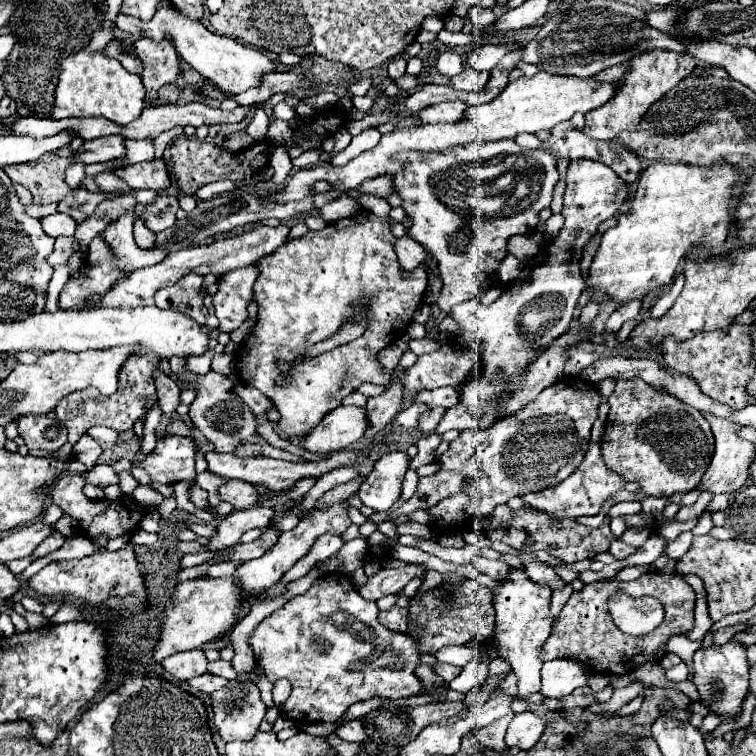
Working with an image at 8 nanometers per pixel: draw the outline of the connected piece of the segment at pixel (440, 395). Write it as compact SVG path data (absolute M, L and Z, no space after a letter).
M437 387L437 389L423 389L413 395L413 403L423 403L427 407L453 407L457 403L457 389L455 387Z

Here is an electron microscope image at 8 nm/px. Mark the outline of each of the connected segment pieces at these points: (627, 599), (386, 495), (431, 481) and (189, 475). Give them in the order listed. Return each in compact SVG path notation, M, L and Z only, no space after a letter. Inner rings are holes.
M619 592L613 595L609 601L609 612L617 627L627 635L647 635L665 617L665 609L655 597L631 598L629 595Z
M393 451L383 455L365 483L359 487L359 497L363 505L373 507L375 511L387 511L401 493L401 483L407 471L409 455L407 451Z
M437 471L435 475L421 477L417 483L415 495L405 505L401 505L393 515L389 515L387 521L397 515L409 515L415 509L429 509L435 503L439 503L441 499L445 499L453 493L459 493L463 483L465 483L465 477L455 471Z
M185 437L159 439L155 449L143 459L132 462L132 467L149 471L153 481L173 485L177 481L195 483L195 441Z

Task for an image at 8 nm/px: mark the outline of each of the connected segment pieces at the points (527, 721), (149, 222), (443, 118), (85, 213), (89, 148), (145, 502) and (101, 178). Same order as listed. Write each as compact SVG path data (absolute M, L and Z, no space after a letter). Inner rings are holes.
M523 711L523 713L515 715L511 725L507 727L505 743L507 743L507 747L517 747L517 749L527 751L539 741L543 731L545 731L545 721L537 715L533 715L531 711Z
M173 195L159 197L155 203L147 205L141 217L145 219L145 227L151 229L153 233L165 231L175 223L175 213L179 209L179 201Z
M445 101L419 111L419 119L423 123L457 123L465 115L463 101Z
M79 189L79 191L71 191L61 203L59 203L59 211L61 213L67 213L71 215L75 221L85 221L93 211L95 207L103 201L103 195L97 195L93 191L87 191L87 189Z
M109 135L109 137L99 137L95 141L85 141L85 145L79 149L79 153L73 161L83 161L89 165L89 163L123 157L125 155L123 143L125 143L125 139L121 135Z
M139 485L134 490L133 497L141 507L147 507L147 509L158 507L164 499L159 492L143 485Z
M113 171L99 173L99 175L97 175L97 183L99 183L99 187L101 187L103 193L117 191L117 189L127 189L127 183L121 181L117 175L113 175Z

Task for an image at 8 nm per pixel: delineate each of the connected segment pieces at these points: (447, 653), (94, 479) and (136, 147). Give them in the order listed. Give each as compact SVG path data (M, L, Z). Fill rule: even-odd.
M447 646L439 650L439 661L458 667L464 667L474 656L473 650L468 646Z
M95 465L93 469L89 469L85 473L85 479L87 479L87 483L97 485L101 489L105 489L107 485L113 485L113 483L119 481L119 477L117 477L117 473L111 465Z
M127 141L127 159L129 163L141 163L153 159L153 143L151 141Z

